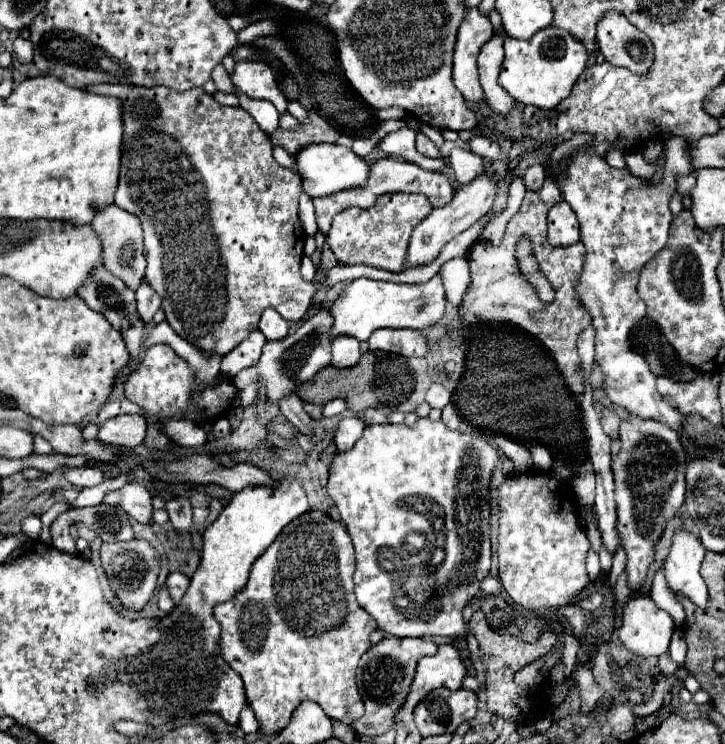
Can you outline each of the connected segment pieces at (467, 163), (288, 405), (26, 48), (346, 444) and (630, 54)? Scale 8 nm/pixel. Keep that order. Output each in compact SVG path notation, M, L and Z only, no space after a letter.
M454 148L450 154L450 166L460 184L472 182L476 176L484 172L484 158L462 148Z
M286 394L280 402L280 412L302 432L302 434L312 434L314 430L314 422L310 420L310 416L304 412L302 408L302 400L296 396L296 394Z
M24 38L14 40L14 58L18 58L22 64L32 62L32 42Z
M359 417L344 418L336 428L336 436L333 437L333 442L339 452L344 452L360 438L365 424Z
M606 12L596 26L600 52L612 66L628 68L630 72L648 72L652 66L652 42L620 12Z

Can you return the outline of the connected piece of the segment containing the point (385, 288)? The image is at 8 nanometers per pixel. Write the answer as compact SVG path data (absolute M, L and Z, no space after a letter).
M438 276L428 280L426 284L394 284L358 278L352 280L342 294L332 304L334 328L332 334L348 334L362 340L368 340L370 334L378 328L416 328L424 330L442 320L446 310L446 294Z

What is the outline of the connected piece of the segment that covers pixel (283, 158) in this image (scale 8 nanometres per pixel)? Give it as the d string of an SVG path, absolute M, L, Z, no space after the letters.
M274 148L274 158L278 160L278 164L280 164L280 166L284 166L284 168L288 168L288 170L296 172L296 174L302 178L302 174L298 172L298 166L296 166L294 158L292 158L290 154L286 154L286 152L284 152L284 148Z

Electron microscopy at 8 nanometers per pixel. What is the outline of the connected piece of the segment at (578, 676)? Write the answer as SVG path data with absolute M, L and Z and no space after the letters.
M587 664L578 666L573 678L581 696L581 711L588 714L590 710L594 710L594 704L606 696L606 692L600 690L592 675L592 669Z

